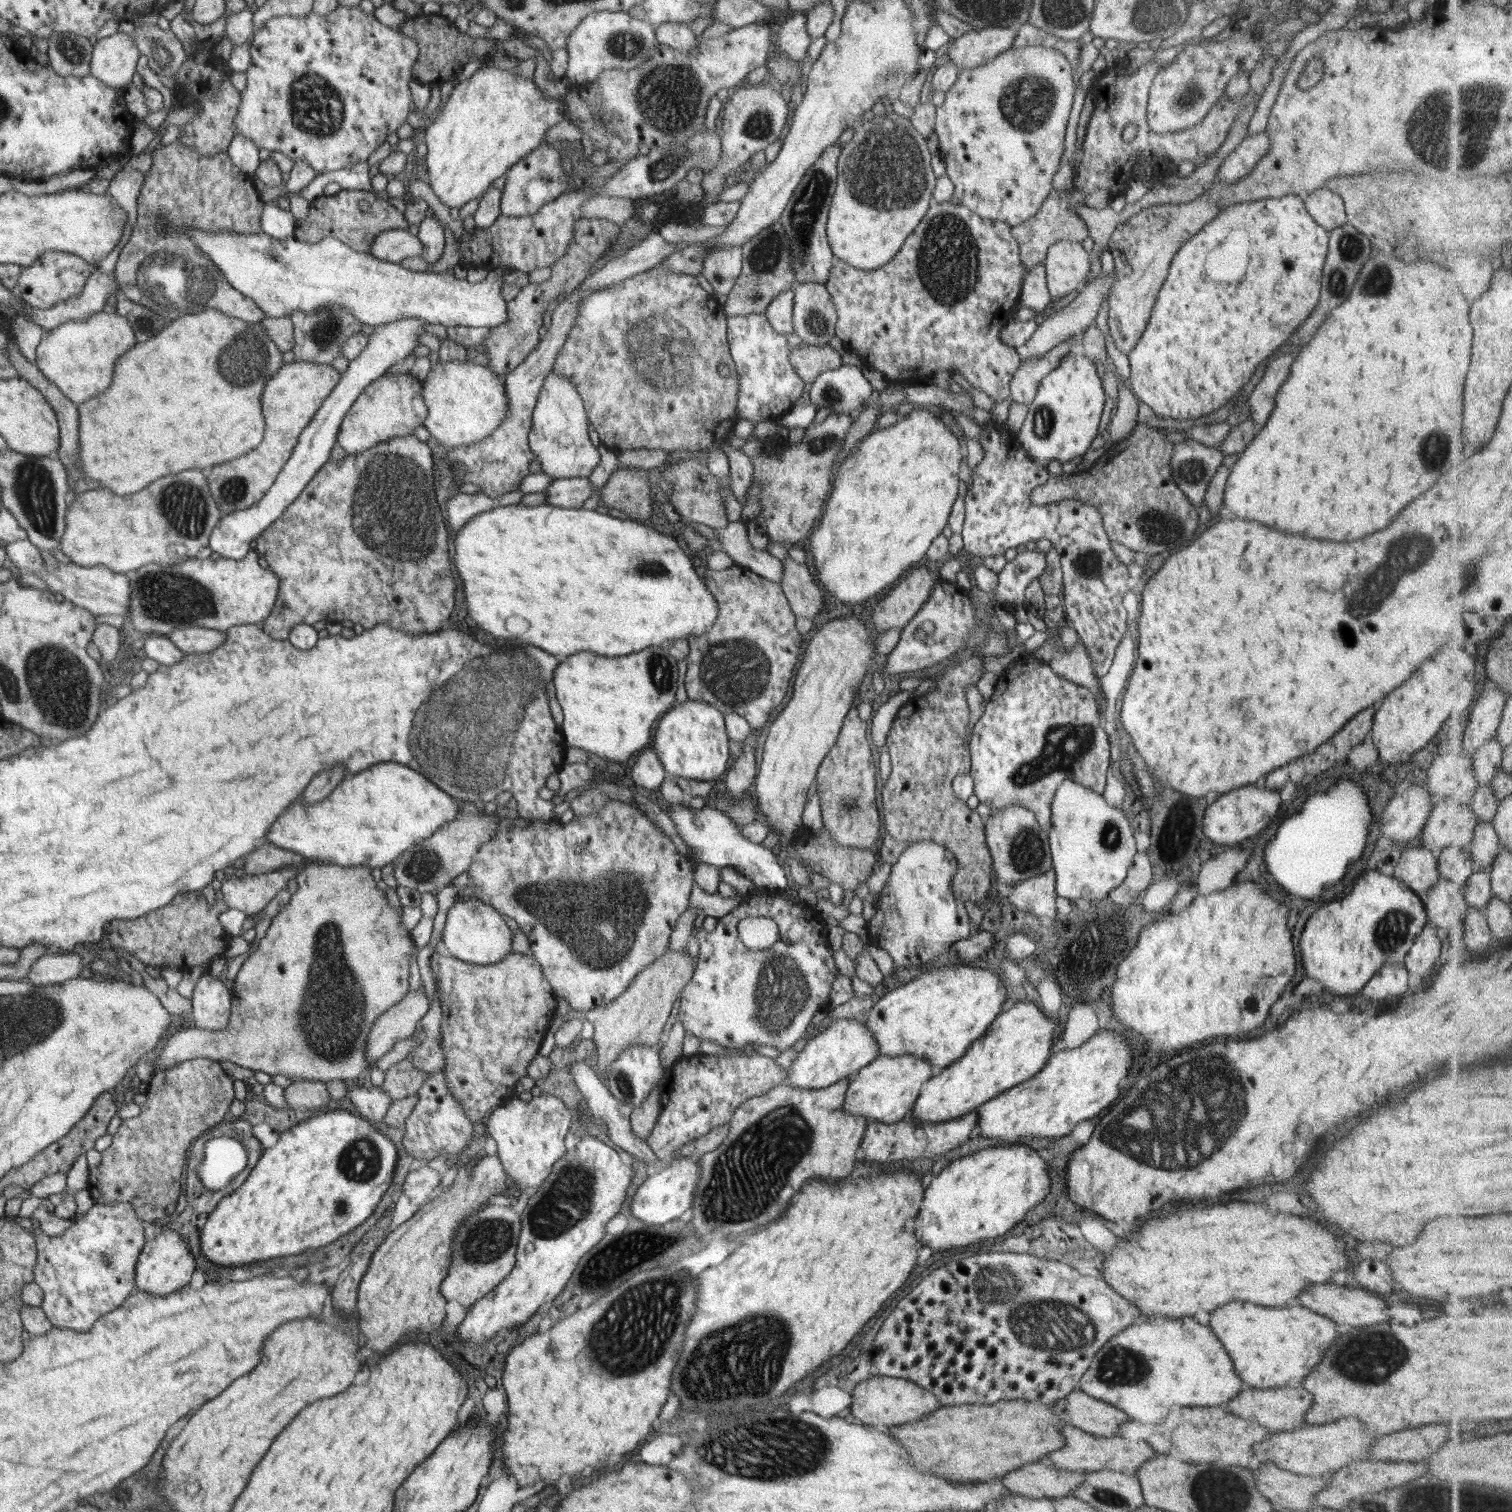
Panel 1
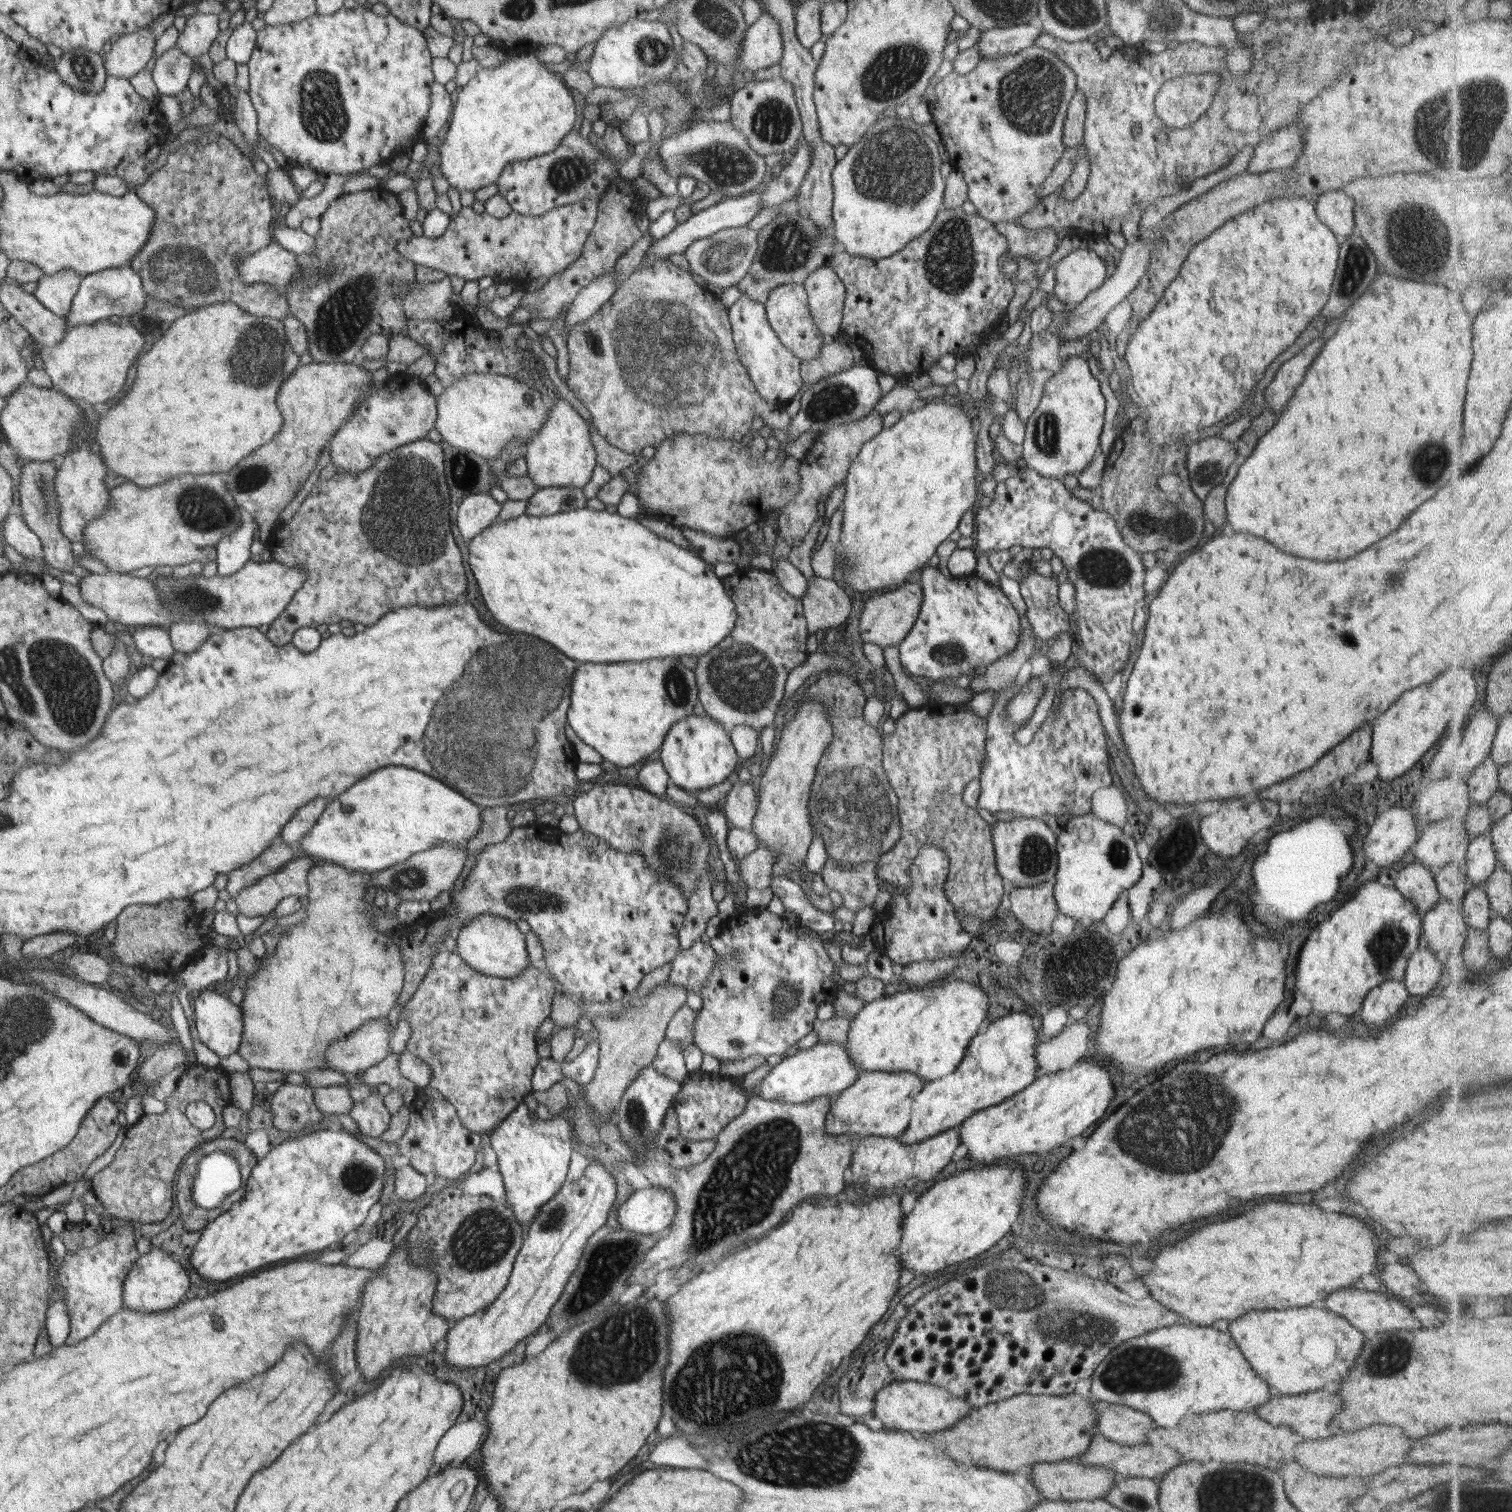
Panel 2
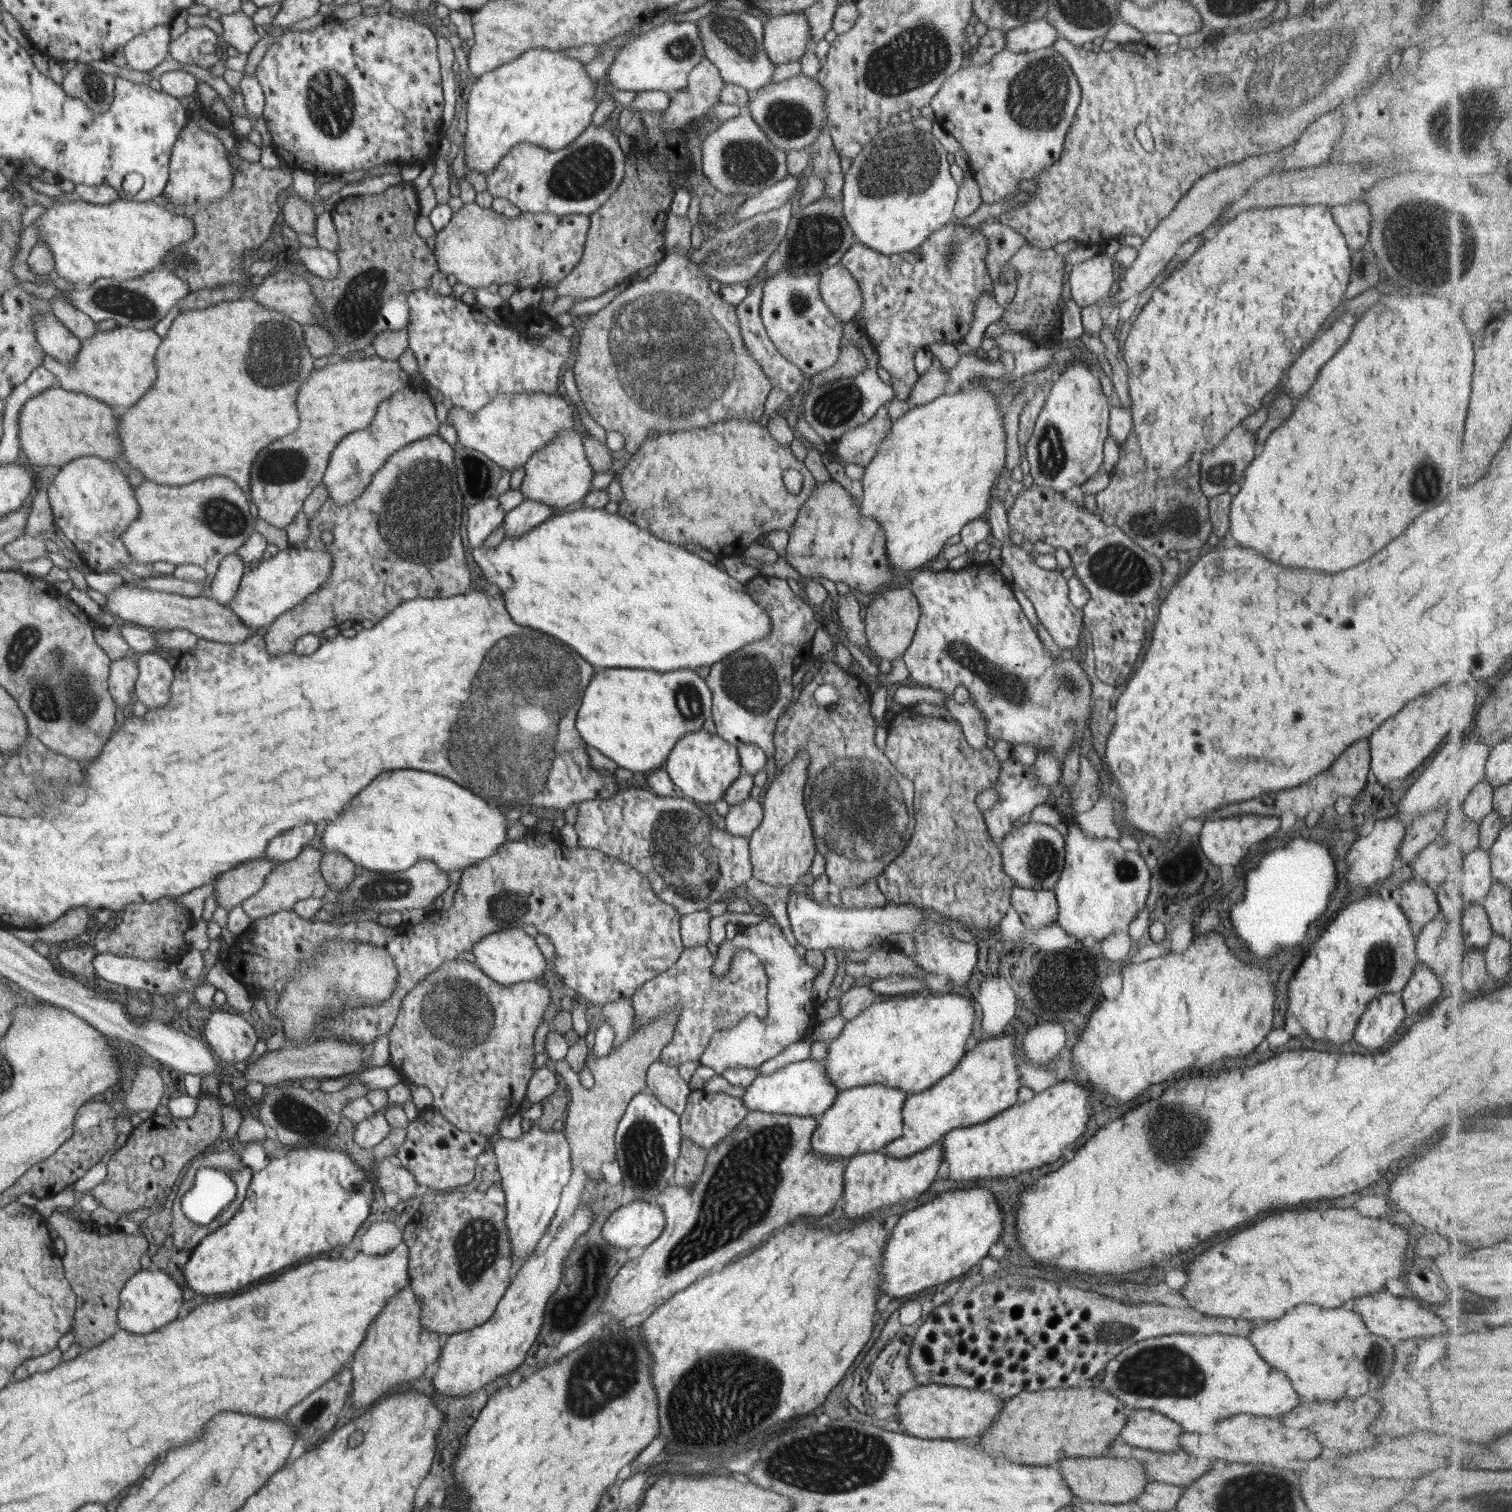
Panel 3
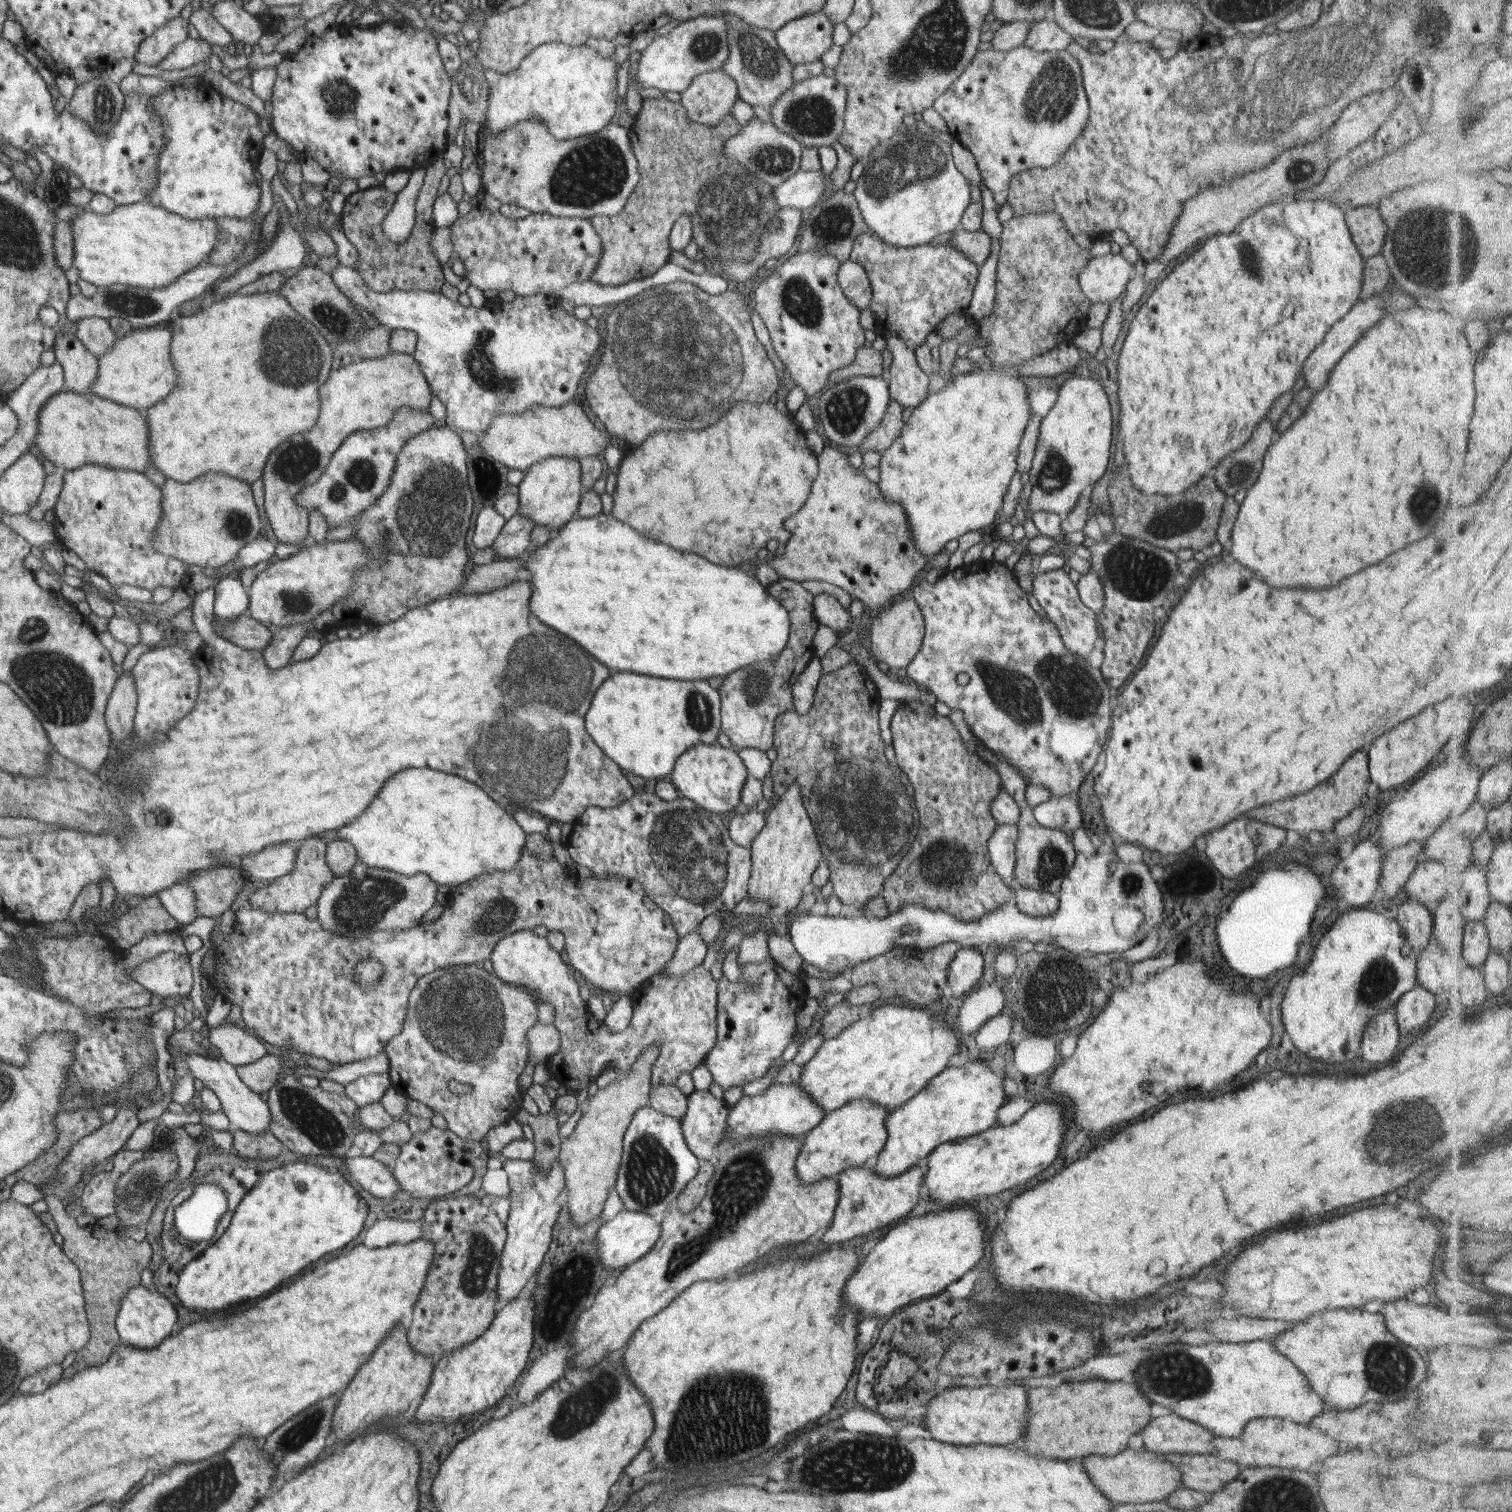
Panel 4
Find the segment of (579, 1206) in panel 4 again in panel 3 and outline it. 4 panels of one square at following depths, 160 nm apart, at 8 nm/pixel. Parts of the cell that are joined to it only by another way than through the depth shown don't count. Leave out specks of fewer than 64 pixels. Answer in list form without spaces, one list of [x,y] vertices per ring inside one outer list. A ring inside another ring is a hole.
[[[676,1014],[659,1016],[648,1024],[639,1026],[619,1047],[612,1049],[610,1054],[587,1057],[585,1066],[591,1070],[595,1080],[590,1088],[581,1085],[579,1074],[573,1071],[566,1059],[556,1061],[556,1073],[563,1077],[572,1096],[565,1125],[568,1142],[571,1143],[572,1166],[583,1166],[592,1180],[601,1180],[603,1175],[600,1166],[617,1158],[615,1134],[620,1119],[629,1102],[639,1092],[647,1089],[648,1069],[651,1064],[660,1060],[661,1053],[673,1037],[676,1021]]]

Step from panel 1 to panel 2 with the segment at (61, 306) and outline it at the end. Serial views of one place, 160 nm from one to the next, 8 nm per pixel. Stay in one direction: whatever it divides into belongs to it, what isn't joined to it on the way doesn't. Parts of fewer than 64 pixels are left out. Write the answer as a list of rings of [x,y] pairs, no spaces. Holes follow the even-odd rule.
[[[128,265],[94,272],[83,278],[79,293],[71,303],[70,313],[64,320],[70,328],[75,325],[94,325],[99,321],[108,320],[111,316],[123,318],[127,322],[132,315],[142,313],[148,298],[149,296],[142,290],[142,278],[134,274],[134,270]]]

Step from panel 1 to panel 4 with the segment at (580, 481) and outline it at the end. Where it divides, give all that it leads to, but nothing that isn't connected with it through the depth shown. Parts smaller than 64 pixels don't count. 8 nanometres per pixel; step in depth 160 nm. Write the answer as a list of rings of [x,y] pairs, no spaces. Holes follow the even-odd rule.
[[[515,514],[502,527],[498,538],[494,541],[493,549],[497,556],[504,559],[522,557],[526,554],[530,543],[530,532],[536,523],[521,514]]]

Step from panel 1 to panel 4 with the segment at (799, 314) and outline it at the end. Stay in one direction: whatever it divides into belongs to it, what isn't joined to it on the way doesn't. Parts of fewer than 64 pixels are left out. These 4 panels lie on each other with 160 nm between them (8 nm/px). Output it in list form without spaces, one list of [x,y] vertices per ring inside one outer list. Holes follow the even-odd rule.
[[[851,261],[840,264],[836,280],[844,294],[851,300],[850,304],[854,304],[861,311],[870,307],[873,290],[862,265]]]

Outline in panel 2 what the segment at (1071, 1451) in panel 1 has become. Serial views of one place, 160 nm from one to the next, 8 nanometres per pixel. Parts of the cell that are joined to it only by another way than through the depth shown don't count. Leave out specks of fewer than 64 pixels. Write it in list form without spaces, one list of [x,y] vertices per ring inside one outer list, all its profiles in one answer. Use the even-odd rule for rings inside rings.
[[[1096,1433],[1092,1437],[1092,1442],[1088,1450],[1084,1454],[1076,1456],[1074,1460],[1083,1465],[1102,1465],[1108,1467],[1109,1469],[1115,1470],[1120,1477],[1130,1476],[1155,1480],[1160,1479],[1161,1476],[1166,1474],[1174,1466],[1178,1466],[1184,1462],[1182,1454],[1178,1454],[1172,1448],[1156,1448],[1156,1446],[1152,1446],[1150,1443],[1132,1444],[1130,1448],[1126,1445],[1126,1448],[1124,1448],[1124,1445],[1121,1443],[1108,1440],[1100,1433]]]

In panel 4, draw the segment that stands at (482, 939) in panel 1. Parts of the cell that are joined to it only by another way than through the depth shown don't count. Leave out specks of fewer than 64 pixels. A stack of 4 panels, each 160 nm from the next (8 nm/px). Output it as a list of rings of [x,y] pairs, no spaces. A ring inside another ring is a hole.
[[[522,929],[516,933],[512,933],[509,936],[503,938],[499,944],[493,950],[491,954],[490,960],[493,962],[493,966],[495,968],[495,973],[498,978],[501,978],[504,982],[509,982],[510,985],[520,985],[520,986],[528,986],[531,990],[538,990],[541,994],[540,998],[542,998],[542,1003],[548,1003],[554,1007],[555,1017],[554,1017],[554,1026],[559,1030],[559,1033],[562,1035],[562,1044],[560,1045],[559,1052],[554,1053],[547,1060],[548,1070],[551,1072],[551,1076],[555,1076],[557,1080],[564,1085],[566,1088],[572,1090],[573,1094],[576,1094],[579,1088],[583,1086],[589,1085],[590,1082],[595,1081],[597,1076],[600,1076],[604,1070],[606,1070],[609,1064],[613,1063],[615,1065],[615,1069],[617,1072],[626,1076],[631,1071],[631,1066],[637,1061],[637,1058],[649,1047],[649,1046],[657,1046],[657,1050],[659,1053],[657,1054],[657,1059],[653,1062],[651,1066],[651,1084],[656,1086],[657,1084],[675,1084],[678,1080],[678,1076],[682,1074],[682,1072],[691,1073],[697,1066],[703,1064],[703,1060],[706,1058],[706,1055],[713,1049],[713,1046],[716,1042],[716,1011],[717,1011],[717,995],[716,995],[716,981],[713,979],[711,975],[711,971],[708,971],[702,967],[702,963],[699,964],[696,968],[689,970],[685,976],[671,976],[671,975],[658,975],[654,974],[651,976],[649,981],[646,981],[641,988],[636,988],[634,992],[629,995],[629,998],[632,1002],[633,1007],[633,1017],[631,1018],[630,1024],[621,1031],[612,1032],[604,1021],[597,1020],[592,1014],[588,1014],[588,1008],[584,1006],[584,1002],[582,1002],[582,996],[580,996],[580,988],[578,988],[578,982],[574,980],[576,976],[574,976],[574,969],[571,966],[568,966],[564,960],[562,960],[562,956],[560,956],[560,952],[556,949],[553,949],[548,942],[546,937],[539,936],[535,934],[532,929]]]

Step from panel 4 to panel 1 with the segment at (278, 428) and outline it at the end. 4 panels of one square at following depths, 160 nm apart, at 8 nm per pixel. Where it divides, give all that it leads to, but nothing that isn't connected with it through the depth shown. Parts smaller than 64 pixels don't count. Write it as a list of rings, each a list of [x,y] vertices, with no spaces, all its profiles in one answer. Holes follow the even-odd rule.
[[[206,310],[199,314],[181,316],[177,320],[168,322],[162,332],[152,335],[147,341],[136,344],[119,358],[117,366],[115,366],[115,374],[112,376],[112,384],[106,393],[78,403],[79,414],[84,414],[84,422],[80,422],[79,428],[81,454],[79,454],[79,460],[75,462],[77,467],[82,471],[80,468],[80,460],[82,460],[84,470],[88,470],[88,478],[100,480],[102,486],[108,487],[116,494],[127,495],[147,488],[151,482],[168,476],[168,474],[178,474],[188,468],[210,468],[214,464],[222,464],[222,462],[234,460],[238,456],[244,456],[246,452],[251,452],[263,442],[267,422],[263,414],[263,402],[260,398],[262,398],[264,384],[267,386],[272,376],[275,376],[283,368],[282,354],[280,345],[277,345],[277,342],[268,334],[268,331],[262,328],[259,322],[244,322],[244,320],[228,316],[220,310]]]

